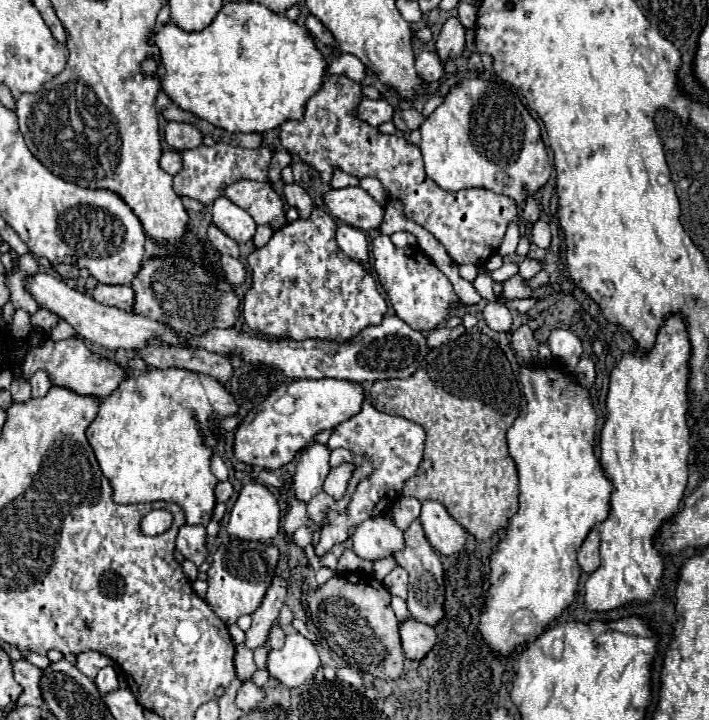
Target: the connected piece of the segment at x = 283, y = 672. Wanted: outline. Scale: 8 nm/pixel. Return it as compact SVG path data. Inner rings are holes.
M301 633L287 635L285 647L269 651L267 671L287 687L299 687L321 667L317 647Z

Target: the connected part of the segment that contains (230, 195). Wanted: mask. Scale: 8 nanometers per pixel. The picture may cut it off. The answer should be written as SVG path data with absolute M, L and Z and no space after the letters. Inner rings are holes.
M241 179L241 181L231 183L225 189L225 195L235 205L251 213L257 225L267 225L275 231L287 223L283 199L273 191L269 183Z

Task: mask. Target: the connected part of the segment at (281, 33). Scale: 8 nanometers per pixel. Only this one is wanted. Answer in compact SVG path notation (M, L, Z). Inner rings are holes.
M253 1L225 3L213 23L197 33L187 33L167 23L155 31L155 43L165 65L161 89L181 109L231 133L267 133L283 121L303 119L307 101L321 89L327 73L327 61L305 27Z

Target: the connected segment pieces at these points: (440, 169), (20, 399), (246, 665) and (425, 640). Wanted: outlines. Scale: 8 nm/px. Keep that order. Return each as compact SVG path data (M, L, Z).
M461 79L445 95L443 103L421 125L421 153L425 161L425 173L445 191L459 191L469 187L485 187L503 195L509 195L523 205L527 195L541 189L553 171L547 149L541 141L541 127L529 115L517 93L503 83L485 79Z
M13 379L11 383L11 397L15 403L25 403L31 399L31 385L23 379Z
M237 645L237 653L235 653L235 669L237 669L237 677L241 681L249 681L251 675L255 673L255 661L253 661L253 651L247 649L245 645Z
M413 617L399 623L399 635L405 657L409 659L421 659L421 655L425 655L425 651L437 643L435 629L423 621L415 621Z

